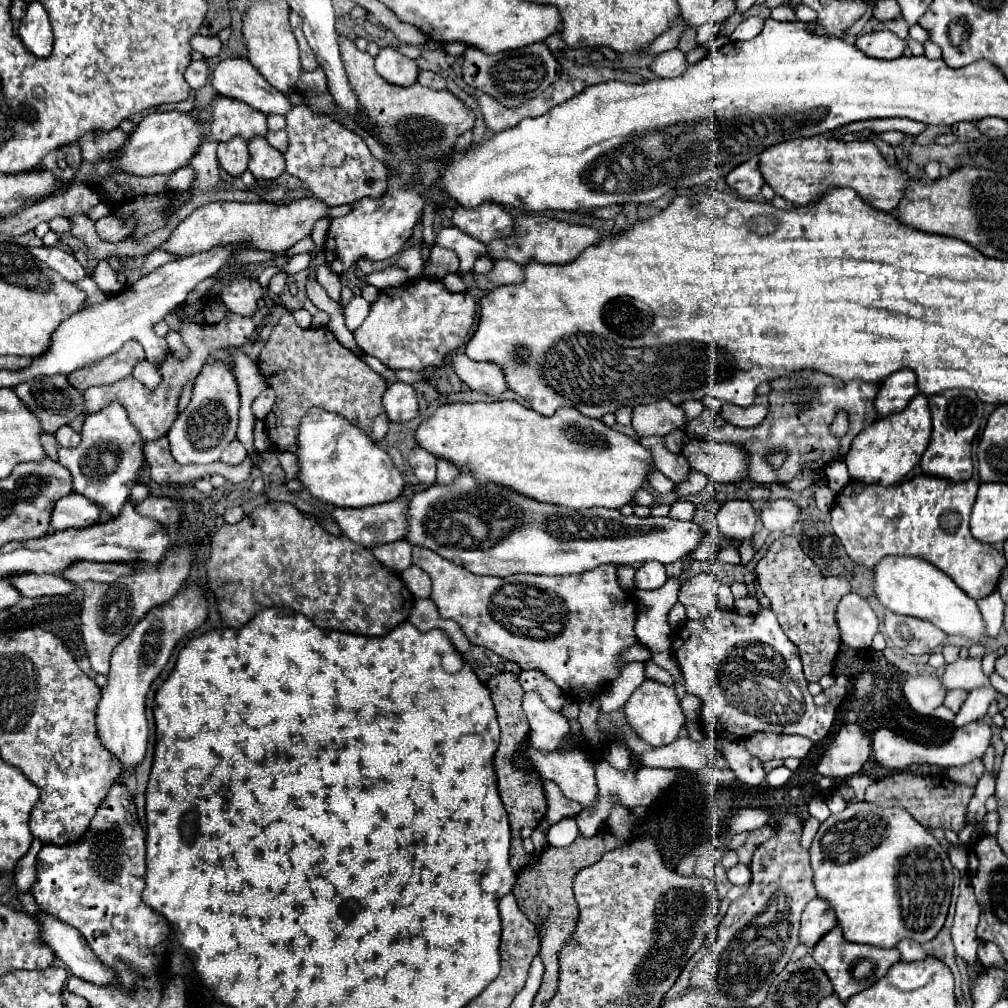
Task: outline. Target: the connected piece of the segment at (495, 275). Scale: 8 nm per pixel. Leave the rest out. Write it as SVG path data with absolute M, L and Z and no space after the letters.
M496 260L494 270L490 274L486 274L486 276L474 274L474 280L480 288L492 290L502 284L522 284L526 278L524 278L524 270L520 264L516 264L512 260Z

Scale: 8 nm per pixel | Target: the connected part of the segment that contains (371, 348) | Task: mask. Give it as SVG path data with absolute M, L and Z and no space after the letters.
M420 276L404 282L402 286L380 290L376 302L370 304L368 318L360 328L354 330L354 338L362 352L376 356L392 370L436 368L442 366L452 352L460 350L468 342L468 336L476 324L476 316L478 316L478 300L472 294L454 294L446 290L438 278Z

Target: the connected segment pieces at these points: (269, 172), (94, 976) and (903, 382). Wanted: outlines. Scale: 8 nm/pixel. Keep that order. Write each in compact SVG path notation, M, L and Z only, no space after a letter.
M256 138L248 142L250 162L248 170L256 180L276 180L284 172L284 156L272 148L266 138Z
M46 912L36 916L36 920L42 926L44 940L50 944L58 960L62 960L74 976L88 980L90 984L96 986L118 984L116 972L106 964L102 964L100 958L96 958L96 954L92 952L92 948L76 928L56 920Z
M904 368L888 376L888 380L882 382L882 388L874 400L878 416L888 416L892 412L904 410L918 392L920 390L916 386L916 374L912 370Z

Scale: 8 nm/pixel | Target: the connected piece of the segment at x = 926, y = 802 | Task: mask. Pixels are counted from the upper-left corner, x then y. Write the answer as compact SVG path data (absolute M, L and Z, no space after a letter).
M906 772L882 778L866 790L866 800L872 804L900 806L908 810L926 828L942 828L942 830L950 828L954 832L962 830L962 826L966 824L964 814L966 814L968 800L972 796L974 796L972 786L956 784L950 778L922 778L922 776L912 776Z

